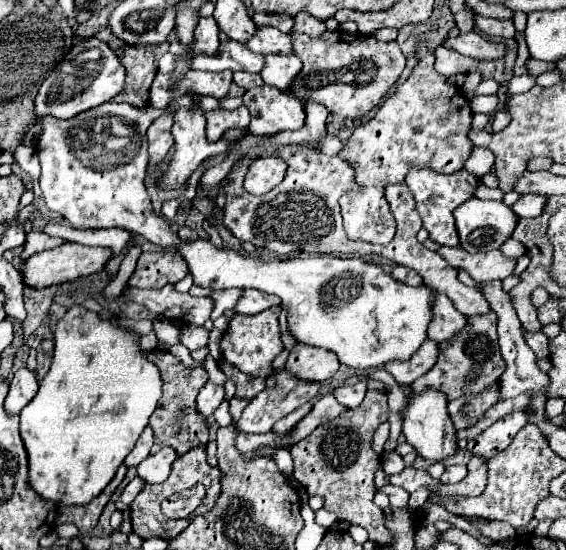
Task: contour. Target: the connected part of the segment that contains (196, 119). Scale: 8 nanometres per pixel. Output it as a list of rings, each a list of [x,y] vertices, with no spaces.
[[[197,96],[197,108],[193,112],[175,112],[173,116],[173,136],[175,136],[175,154],[171,158],[169,170],[163,176],[165,188],[179,188],[193,170],[207,158],[209,154],[221,154],[229,152],[237,140],[231,142],[215,142],[209,144],[205,138],[205,112],[199,104]]]

